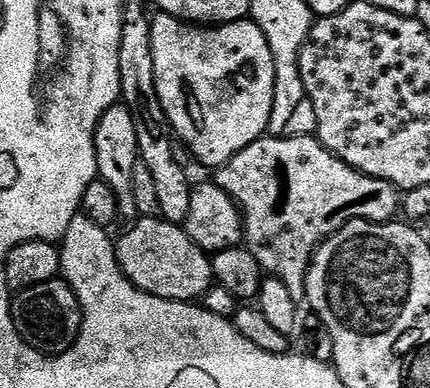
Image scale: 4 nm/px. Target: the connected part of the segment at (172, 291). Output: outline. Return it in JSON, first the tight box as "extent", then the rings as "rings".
{"extent":[115,217,215,303],"rings":[[[143,217],[125,231],[115,243],[115,256],[123,276],[137,289],[174,303],[195,303],[215,283],[211,255],[198,247],[180,224],[162,217]]]}

